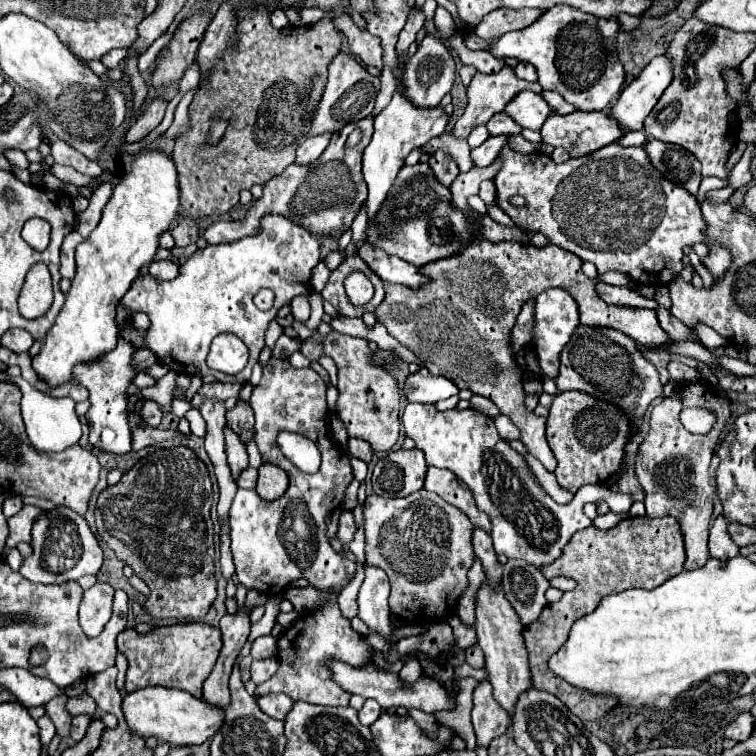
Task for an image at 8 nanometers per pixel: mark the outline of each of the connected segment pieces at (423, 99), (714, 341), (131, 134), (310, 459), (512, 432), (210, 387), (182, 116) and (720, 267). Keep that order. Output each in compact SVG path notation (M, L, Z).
M435 34L425 36L425 40L419 44L417 54L411 56L403 68L405 70L401 76L401 92L405 92L403 96L409 98L417 108L437 108L443 96L453 88L455 82L453 54L443 44L443 40Z
M697 324L697 326L695 326L695 330L697 330L697 334L699 334L699 340L701 340L701 344L703 344L705 348L709 348L709 350L715 350L715 348L719 348L722 346L722 342L727 341L713 329L709 328L709 326Z
M155 98L155 100L145 108L145 112L139 116L139 120L129 128L125 140L127 140L129 144L139 142L139 140L141 140L143 136L147 136L153 128L157 128L159 122L163 120L165 106L167 106L167 102L165 102L163 98Z
M281 432L277 436L277 444L279 444L281 452L289 458L289 462L293 462L303 472L317 472L319 470L321 454L309 438L299 436L299 434L291 434L291 432Z
M497 416L495 418L495 424L497 424L497 430L501 432L501 436L505 438L505 440L519 440L521 438L521 432L519 432L519 428L507 418L507 416Z
M211 382L211 384L203 384L199 388L197 394L205 396L205 398L217 398L217 400L227 400L231 396L239 396L243 384L223 384L223 382Z
M197 89L187 92L176 107L174 119L169 129L163 134L167 139L175 140L179 135L187 132L190 128L188 107L192 102Z
M713 246L713 248L711 248L711 254L703 260L703 266L705 266L715 278L719 278L719 276L725 272L725 268L729 266L729 260L731 260L729 250L725 250L725 248L721 248L721 246Z

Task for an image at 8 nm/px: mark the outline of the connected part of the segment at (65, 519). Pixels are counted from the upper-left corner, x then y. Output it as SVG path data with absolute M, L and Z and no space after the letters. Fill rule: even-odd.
M57 506L43 516L39 516L31 530L33 554L23 558L21 576L35 584L63 584L69 580L79 580L85 574L97 574L103 564L103 550L97 538L89 530L85 518L67 506ZM77 540L79 546L73 542Z

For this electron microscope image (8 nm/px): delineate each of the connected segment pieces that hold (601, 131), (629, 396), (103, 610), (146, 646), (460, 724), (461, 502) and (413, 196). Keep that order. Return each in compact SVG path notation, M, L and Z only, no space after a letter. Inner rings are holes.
M601 110L601 112L571 112L565 116L551 114L541 128L541 136L543 136L545 144L563 146L565 150L569 150L571 158L579 158L579 156L595 152L607 144L617 142L623 136L623 132L621 132L621 128L617 128L617 122L613 122L613 118L609 118L609 114Z
M579 326L573 340L561 352L561 368L557 376L557 388L563 390L581 390L589 392L601 400L615 402L619 408L633 416L633 426L637 428L651 400L663 394L657 368L645 360L637 350L633 338L613 330L613 328L593 328Z
M97 582L93 588L85 590L85 596L79 608L79 622L83 632L89 638L101 634L105 624L111 620L113 594L115 594L115 588L105 582Z
M199 622L161 626L151 634L139 634L133 628L127 628L117 636L117 650L129 660L125 688L127 692L133 692L145 686L165 686L201 698L201 686L215 666L221 644L221 630Z
M463 678L459 682L459 694L455 696L457 706L453 710L441 710L435 714L437 722L441 726L455 730L465 740L469 750L475 750L475 746L477 746L475 730L471 724L471 692L475 690L475 686L477 686L475 678Z
M431 466L427 470L427 476L425 476L425 490L437 492L449 504L461 508L469 516L469 520L473 522L473 526L485 528L487 532L491 532L489 518L481 510L477 510L473 494L469 492L469 488L465 488L465 484L461 484L461 480L451 470L433 468Z
M417 162L415 166L403 166L397 174L397 180L393 184L393 192L389 192L389 200L385 200L385 208L377 214L377 224L367 226L367 242L385 250L387 254L395 254L403 258L409 264L423 266L433 260L439 260L441 256L453 256L457 254L469 240L473 238L473 226L467 222L463 212L457 212L451 204L451 192L443 184L437 182L433 176L433 170L429 164Z

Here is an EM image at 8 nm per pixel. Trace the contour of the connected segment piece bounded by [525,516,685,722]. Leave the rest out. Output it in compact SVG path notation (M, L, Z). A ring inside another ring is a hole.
M625 518L615 528L599 530L585 528L571 536L563 554L553 562L545 564L541 572L545 576L569 576L577 582L573 592L565 592L555 604L549 604L537 622L525 628L525 644L529 648L529 662L533 674L533 686L537 690L557 696L579 720L597 720L615 708L615 700L605 700L603 696L589 696L587 692L577 692L577 688L565 684L565 680L553 676L547 668L547 660L557 652L569 634L573 622L597 608L603 596L617 594L627 588L657 588L669 578L685 570L685 548L679 524L675 518Z

